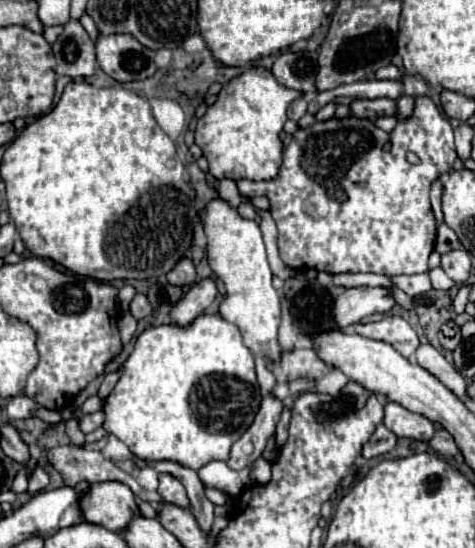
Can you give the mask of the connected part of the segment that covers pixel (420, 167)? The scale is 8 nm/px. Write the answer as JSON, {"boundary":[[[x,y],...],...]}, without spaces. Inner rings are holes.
{"boundary":[[[416,97],[416,109],[414,113],[404,119],[398,121],[398,125],[394,127],[392,133],[382,131],[380,127],[376,127],[374,121],[368,119],[358,119],[358,117],[346,117],[346,119],[328,119],[328,121],[316,121],[314,125],[306,127],[306,129],[298,129],[292,135],[292,143],[284,147],[282,151],[282,165],[280,171],[274,179],[268,181],[250,181],[250,179],[238,179],[236,185],[238,189],[248,195],[248,197],[268,197],[270,201],[270,213],[276,221],[278,227],[278,251],[280,251],[280,259],[284,261],[284,265],[292,267],[292,269],[318,269],[318,271],[326,271],[326,273],[382,273],[382,275],[416,275],[416,273],[428,273],[428,257],[434,249],[434,241],[436,241],[436,219],[430,207],[430,185],[436,177],[448,173],[452,169],[452,163],[456,159],[456,149],[454,149],[454,131],[448,123],[448,119],[444,117],[444,113],[432,103],[432,99],[428,97]]]}

